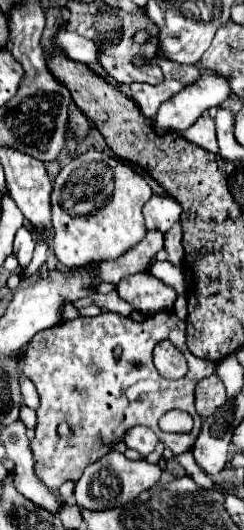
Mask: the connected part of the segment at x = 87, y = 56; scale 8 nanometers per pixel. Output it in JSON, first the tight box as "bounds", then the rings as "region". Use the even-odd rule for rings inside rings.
{"bounds":[54,31,102,65],"region":[[[70,31],[58,33],[54,37],[54,47],[62,49],[74,61],[88,63],[88,65],[90,63],[100,63],[100,55],[102,55],[100,47],[94,41],[78,35],[78,33],[70,33]]]}

